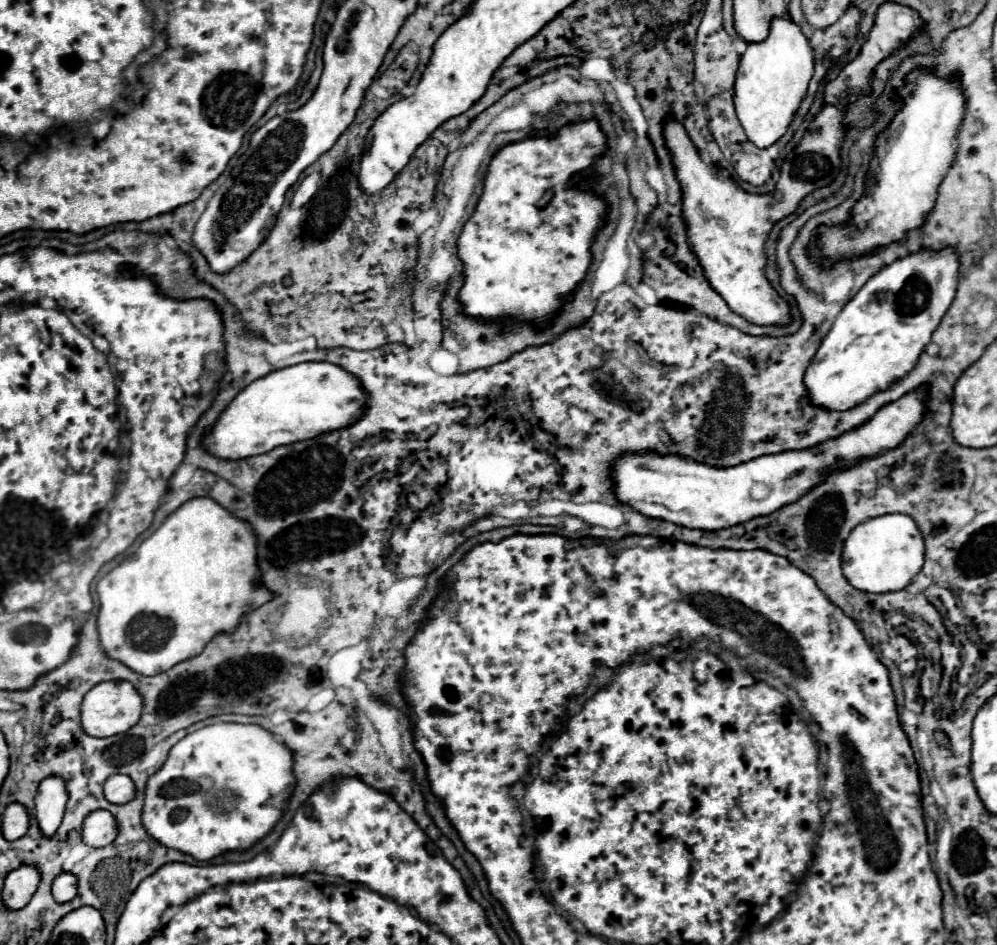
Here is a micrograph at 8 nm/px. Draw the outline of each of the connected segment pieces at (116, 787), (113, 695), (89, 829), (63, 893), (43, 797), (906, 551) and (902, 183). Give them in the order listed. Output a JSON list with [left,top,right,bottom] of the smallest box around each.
[[104,775,136,803],[80,681,142,737],[82,809,118,847],[52,871,76,903],[34,777,68,837],[842,515,924,593],[820,69,964,265]]

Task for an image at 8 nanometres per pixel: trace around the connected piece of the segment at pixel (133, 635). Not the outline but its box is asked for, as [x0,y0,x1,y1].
[98,497,272,675]

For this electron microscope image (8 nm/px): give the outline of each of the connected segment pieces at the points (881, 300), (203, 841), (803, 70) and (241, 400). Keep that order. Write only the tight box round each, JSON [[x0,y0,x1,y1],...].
[[804,245,960,411],[142,723,294,861],[734,19,814,149],[202,363,364,461]]

